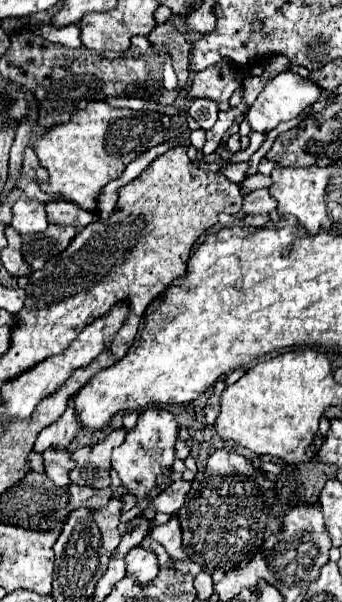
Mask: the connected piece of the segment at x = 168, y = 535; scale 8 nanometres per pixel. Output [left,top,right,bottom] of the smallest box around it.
[150,514,190,562]

